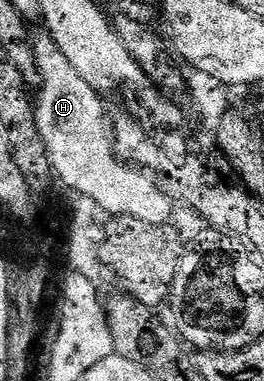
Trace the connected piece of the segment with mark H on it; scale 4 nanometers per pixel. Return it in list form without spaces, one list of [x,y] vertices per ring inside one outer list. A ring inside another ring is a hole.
[[[50,34],[35,35],[33,46],[35,49],[35,60],[39,70],[39,86],[33,102],[35,106],[35,117],[37,129],[40,130],[41,138],[48,150],[48,157],[51,161],[51,168],[54,171],[54,178],[61,181],[67,187],[72,187],[72,192],[84,195],[97,201],[111,217],[117,215],[132,215],[141,221],[150,223],[166,223],[172,217],[171,206],[173,200],[170,195],[163,192],[159,186],[156,176],[140,169],[135,165],[128,165],[115,153],[115,145],[111,138],[111,123],[107,111],[103,108],[104,96],[93,90],[89,81],[85,81],[69,65],[65,53],[57,49],[57,45],[51,39]]]

